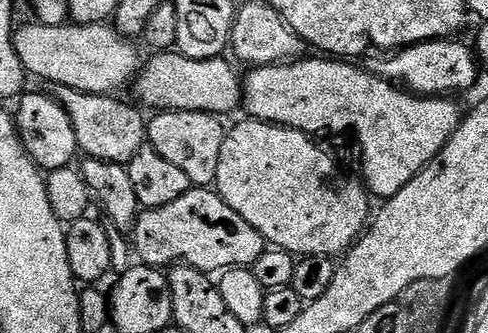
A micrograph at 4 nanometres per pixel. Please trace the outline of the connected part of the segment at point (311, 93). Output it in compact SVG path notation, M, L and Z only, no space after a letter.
M307 57L299 58L297 61L287 61L284 63L273 63L267 67L253 68L249 73L250 76L245 76L242 85L242 103L244 104L245 114L251 119L259 119L265 123L275 123L281 127L291 127L297 131L303 131L305 135L311 137L319 137L325 131L354 131L354 135L358 138L358 143L362 146L362 155L366 158L366 164L360 172L361 178L364 180L364 186L371 196L377 197L379 200L385 201L391 199L396 193L400 193L400 189L404 189L404 185L408 185L408 181L412 181L419 173L423 171L428 164L433 163L434 158L440 153L440 149L444 149L444 145L452 137L452 133L456 133L456 129L462 124L464 111L454 104L455 100L450 97L427 97L424 95L416 95L409 91L403 91L401 87L393 84L388 79L382 78L380 75L375 75L373 70L366 69L361 71L358 67L353 67L353 62L339 61L334 57L314 57L318 59L306 59Z

